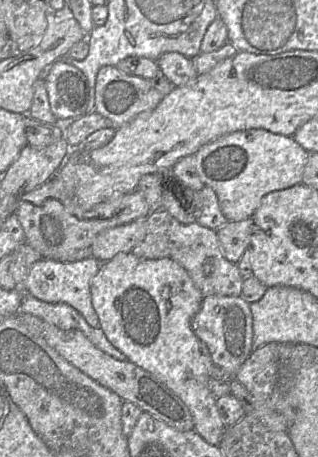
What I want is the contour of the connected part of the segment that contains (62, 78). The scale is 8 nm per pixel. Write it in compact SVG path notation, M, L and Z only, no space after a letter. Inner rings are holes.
M62 59L55 61L45 78L52 113L57 119L80 118L94 111L95 94L89 97L89 83L82 71Z

